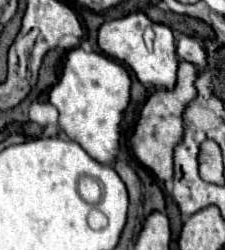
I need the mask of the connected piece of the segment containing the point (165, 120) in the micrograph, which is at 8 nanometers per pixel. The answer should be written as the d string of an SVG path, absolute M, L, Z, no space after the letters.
M182 60L180 62L180 68L178 68L178 84L174 90L166 92L166 90L160 90L160 92L154 92L146 104L142 106L142 116L140 116L140 122L130 138L130 144L132 144L132 150L136 154L136 158L146 166L150 168L162 182L168 182L172 180L174 176L174 148L184 140L184 108L198 96L198 90L196 90L196 78L198 78L198 72L196 72L196 66Z

